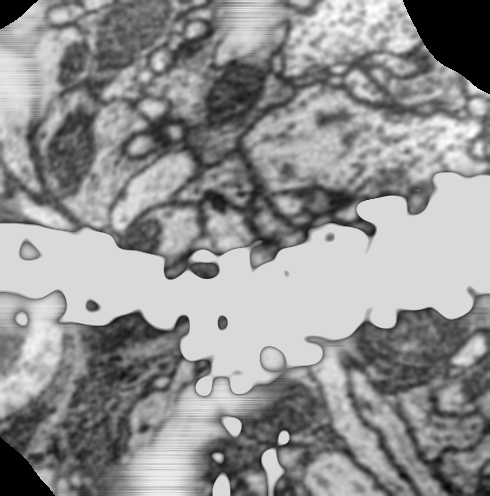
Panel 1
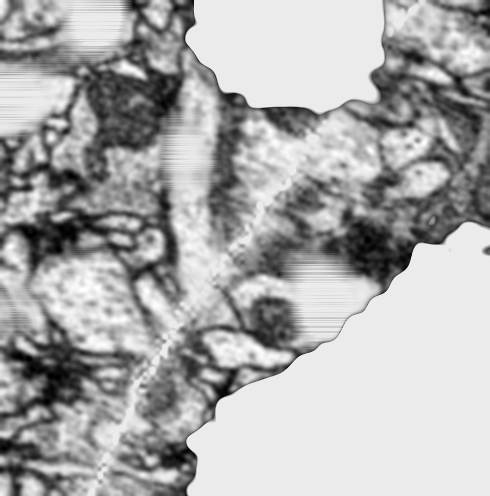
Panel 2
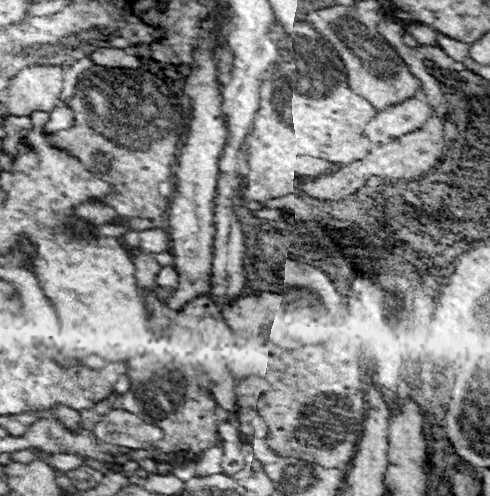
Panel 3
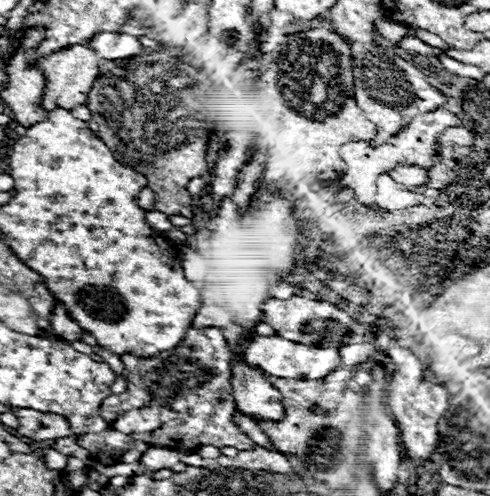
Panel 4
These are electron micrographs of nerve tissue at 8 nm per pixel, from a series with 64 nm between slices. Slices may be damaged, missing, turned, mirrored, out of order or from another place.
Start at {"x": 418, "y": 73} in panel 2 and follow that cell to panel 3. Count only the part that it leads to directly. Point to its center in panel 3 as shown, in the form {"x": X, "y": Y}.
{"x": 423, "y": 34}

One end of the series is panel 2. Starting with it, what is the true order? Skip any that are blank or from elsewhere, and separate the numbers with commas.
2, 3, 1, 4

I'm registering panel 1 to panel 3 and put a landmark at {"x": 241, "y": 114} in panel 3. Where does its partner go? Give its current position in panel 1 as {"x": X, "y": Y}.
{"x": 324, "y": 366}

